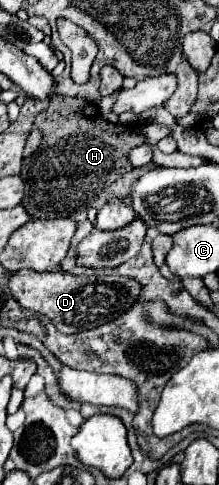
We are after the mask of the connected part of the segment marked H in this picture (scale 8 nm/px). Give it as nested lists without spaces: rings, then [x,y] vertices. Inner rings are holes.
[[[53,97],[47,109],[35,117],[35,127],[43,135],[41,145],[21,167],[21,179],[25,183],[21,205],[33,219],[71,217],[87,209],[111,183],[131,171],[131,163],[127,161],[129,149],[145,143],[143,137],[135,135],[135,127],[109,125],[99,115],[99,109],[85,99]]]

